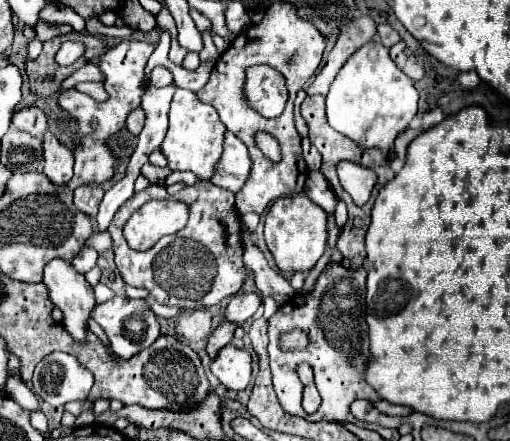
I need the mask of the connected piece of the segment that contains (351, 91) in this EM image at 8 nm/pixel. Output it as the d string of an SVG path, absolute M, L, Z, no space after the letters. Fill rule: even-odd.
M367 42L349 58L349 62L345 62L337 78L331 82L327 94L327 118L337 132L345 134L359 146L377 146L387 152L395 136L403 132L409 126L409 120L417 114L417 98L413 80L395 66L389 58L389 50L379 42Z

